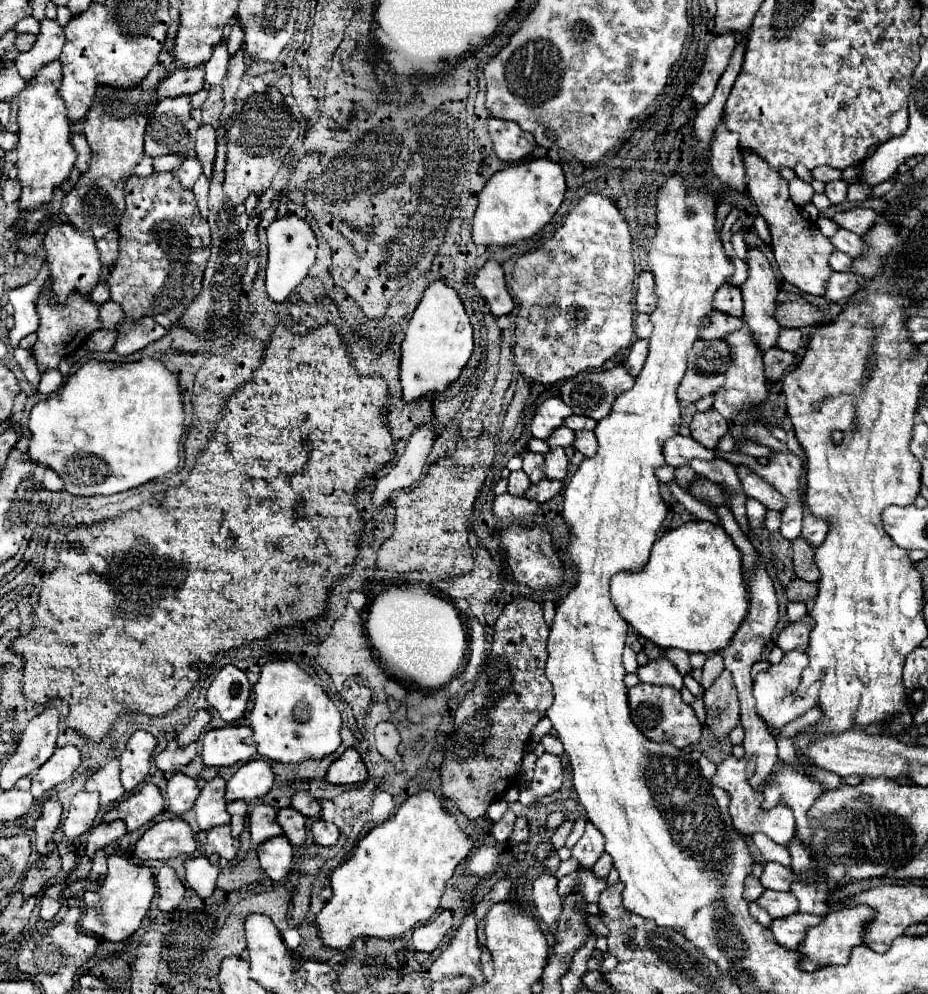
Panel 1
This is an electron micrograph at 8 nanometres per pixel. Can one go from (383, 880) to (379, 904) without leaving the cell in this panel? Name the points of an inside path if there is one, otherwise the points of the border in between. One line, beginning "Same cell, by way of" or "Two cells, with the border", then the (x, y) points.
Same cell, by way of (381, 892)

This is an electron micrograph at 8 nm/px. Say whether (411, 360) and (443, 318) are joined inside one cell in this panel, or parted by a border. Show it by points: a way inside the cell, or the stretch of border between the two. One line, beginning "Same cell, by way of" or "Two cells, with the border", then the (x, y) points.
Same cell, by way of (428, 339)

